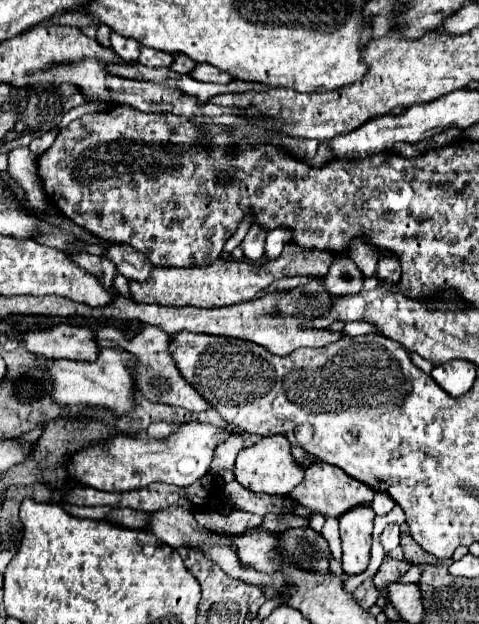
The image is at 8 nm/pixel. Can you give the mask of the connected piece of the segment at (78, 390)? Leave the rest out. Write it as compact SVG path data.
M103 348L99 352L99 358L95 364L85 362L71 362L71 360L51 360L49 362L49 374L53 380L53 400L59 404L95 404L115 410L117 414L123 414L135 406L133 392L133 376L129 372L129 366L133 364L133 356L127 352L121 352L119 348Z

